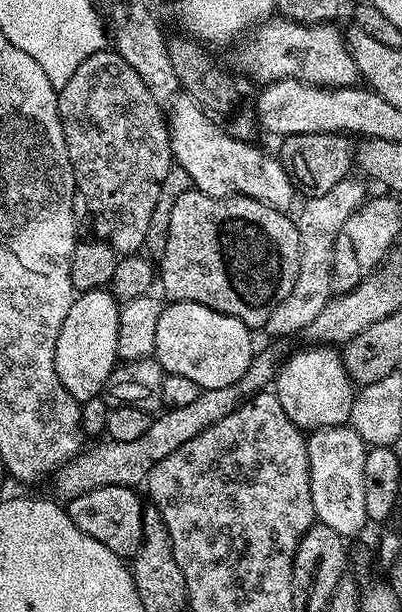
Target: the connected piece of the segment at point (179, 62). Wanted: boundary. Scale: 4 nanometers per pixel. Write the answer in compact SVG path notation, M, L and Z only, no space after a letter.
M177 33L174 39L172 36L168 40L168 45L171 65L175 65L178 88L184 94L190 95L199 105L199 109L203 109L206 117L215 121L215 125L222 127L231 137L246 141L256 140L257 131L259 132L258 119L251 106L250 97L248 99L245 96L254 94L254 84L248 78L242 77L240 74L232 75L227 68L220 67L204 51L206 48L198 40L184 33Z

